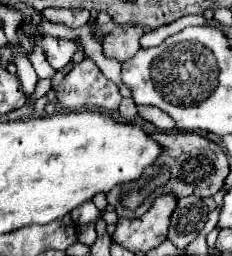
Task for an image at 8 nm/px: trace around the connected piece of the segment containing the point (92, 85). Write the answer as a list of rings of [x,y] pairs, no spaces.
[[[88,57],[74,65],[62,83],[54,87],[54,93],[64,109],[102,109],[106,113],[116,113],[122,99],[118,85],[106,79]]]

